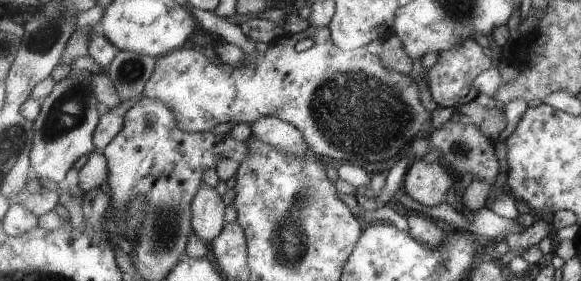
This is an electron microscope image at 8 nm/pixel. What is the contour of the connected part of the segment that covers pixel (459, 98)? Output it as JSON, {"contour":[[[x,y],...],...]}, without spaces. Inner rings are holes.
{"contour":[[[467,39],[460,43],[460,47],[452,47],[451,50],[438,54],[437,62],[428,71],[429,91],[433,101],[440,107],[461,108],[463,104],[473,102],[478,93],[475,81],[484,71],[488,71],[494,65],[492,57],[486,57],[484,49],[474,39]]]}

